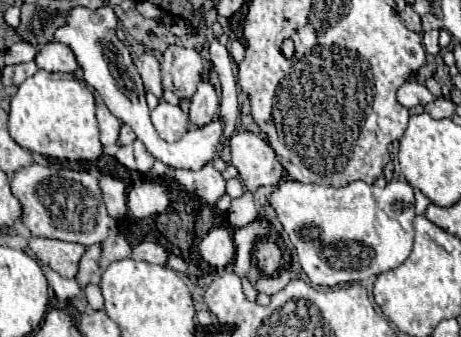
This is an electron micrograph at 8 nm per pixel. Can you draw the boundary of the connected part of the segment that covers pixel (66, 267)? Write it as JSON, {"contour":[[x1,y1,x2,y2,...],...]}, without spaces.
{"contour":[[32,237,28,241,28,247,42,261,46,261,58,275,68,277,68,279,76,275,78,261,80,261,82,253,86,251,86,247,80,243,66,243,66,241,42,239,42,237]]}

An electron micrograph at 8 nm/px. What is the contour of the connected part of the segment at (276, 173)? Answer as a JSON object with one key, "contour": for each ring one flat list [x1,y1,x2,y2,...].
{"contour":[[236,131,230,139,232,165,238,169,248,191,258,187,274,187,282,179,282,165,272,147,256,133]]}

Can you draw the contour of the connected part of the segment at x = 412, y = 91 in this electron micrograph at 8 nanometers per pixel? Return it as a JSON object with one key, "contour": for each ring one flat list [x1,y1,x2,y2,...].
{"contour":[[406,81,398,93,396,93,396,99,400,105,404,105,406,109,412,109,416,105,426,105,430,103,432,99,436,99,424,85,416,83,416,81]]}

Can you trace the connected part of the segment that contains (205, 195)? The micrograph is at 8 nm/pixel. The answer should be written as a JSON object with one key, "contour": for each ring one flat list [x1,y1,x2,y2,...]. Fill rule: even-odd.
{"contour":[[206,163,198,171,190,169,172,169,174,179,190,193,196,193,200,199,206,203,214,205,222,195,224,195,224,185,226,181,222,179,220,171,212,167,212,163]]}

